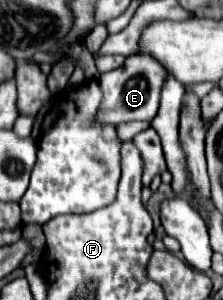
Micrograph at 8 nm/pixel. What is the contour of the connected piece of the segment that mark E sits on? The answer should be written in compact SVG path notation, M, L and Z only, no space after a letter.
M151 54L127 56L121 68L115 68L99 76L99 84L103 90L103 110L99 110L99 118L103 118L103 122L115 122L115 124L131 120L151 122L159 108L159 92L165 76L167 70L163 70L163 64Z

